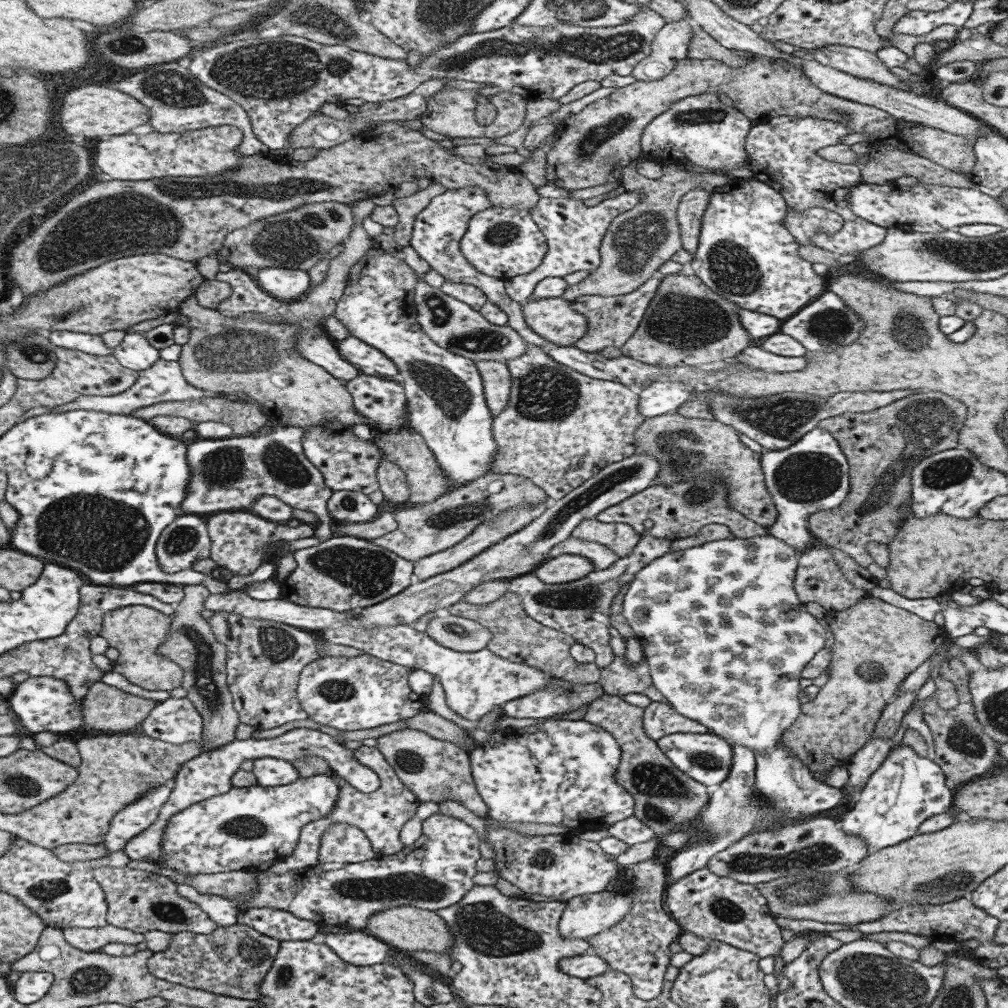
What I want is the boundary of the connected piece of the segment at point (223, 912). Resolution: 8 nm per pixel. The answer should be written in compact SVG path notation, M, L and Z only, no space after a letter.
M186 884L178 885L177 891L182 898L195 902L218 926L227 927L237 923L239 910L232 899L216 894L204 894L198 892L192 885Z

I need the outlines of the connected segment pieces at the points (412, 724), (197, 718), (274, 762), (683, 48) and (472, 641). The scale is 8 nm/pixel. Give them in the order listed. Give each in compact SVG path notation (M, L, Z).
M423 710L416 716L405 719L405 726L412 730L427 732L430 736L440 740L448 740L458 746L470 745L469 753L477 745L465 730L431 710Z
M170 697L157 703L147 718L143 720L142 732L148 737L170 744L196 741L208 750L214 748L213 744L209 744L209 746L203 744L203 740L201 740L203 720L188 697Z
M260 757L254 759L252 772L257 784L264 787L284 786L299 779L299 770L290 761Z
M689 17L662 26L652 41L650 54L634 66L631 75L642 82L664 78L679 60L688 58L687 46L694 26Z
M434 617L425 633L440 646L456 652L476 652L486 648L492 633L480 623L466 617Z

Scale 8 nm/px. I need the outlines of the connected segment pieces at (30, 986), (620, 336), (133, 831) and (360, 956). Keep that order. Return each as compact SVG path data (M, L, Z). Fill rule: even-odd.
M21 972L13 985L13 995L20 1004L29 1005L40 1000L52 986L54 975L51 972Z
M655 275L639 286L634 292L620 296L582 295L571 301L571 307L583 314L588 321L588 330L584 338L576 342L575 348L584 352L600 353L604 348L614 346L621 349L638 329L639 323L644 319L645 310L654 298L661 283L661 276Z
M156 785L140 795L136 802L116 812L110 823L108 836L104 840L104 847L109 852L122 851L136 836L146 832L148 828L155 829L160 818L160 810L164 808L171 792L172 785Z
M320 930L317 941L330 947L344 962L353 965L382 964L389 956L400 953L396 948L362 930L350 933L324 933Z

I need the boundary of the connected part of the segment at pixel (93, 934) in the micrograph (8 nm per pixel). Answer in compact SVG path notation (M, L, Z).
M110 924L96 928L65 928L63 934L68 944L88 953L101 951L108 944L137 945L144 941L142 934Z

